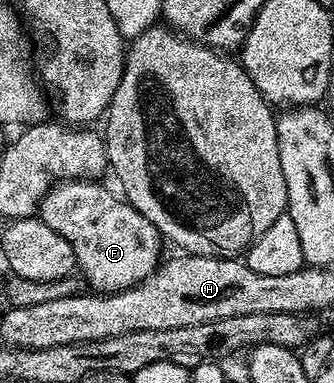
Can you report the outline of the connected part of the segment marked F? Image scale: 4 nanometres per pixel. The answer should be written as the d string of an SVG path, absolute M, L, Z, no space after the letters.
M88 179L57 183L43 197L39 218L69 242L77 258L76 266L94 292L125 291L157 270L163 259L163 237L143 213L126 203L120 194L112 195L103 184Z

